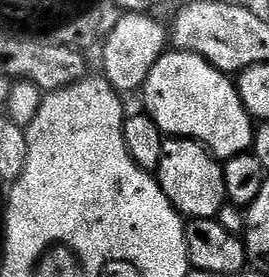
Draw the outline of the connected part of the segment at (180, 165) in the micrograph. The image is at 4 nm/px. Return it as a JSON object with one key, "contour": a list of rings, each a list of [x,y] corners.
{"contour":[[[183,136],[163,139],[160,150],[160,166],[156,173],[158,184],[164,190],[168,202],[176,211],[190,220],[212,220],[226,204],[223,161],[213,156],[198,140]]]}

